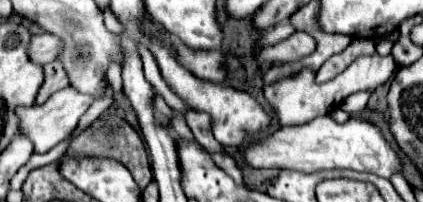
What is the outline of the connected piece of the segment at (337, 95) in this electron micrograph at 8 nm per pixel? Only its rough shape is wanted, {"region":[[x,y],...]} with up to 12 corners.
{"region":[[362,55],[326,83],[302,67],[264,87],[282,127],[338,109],[374,91],[394,57]]}

